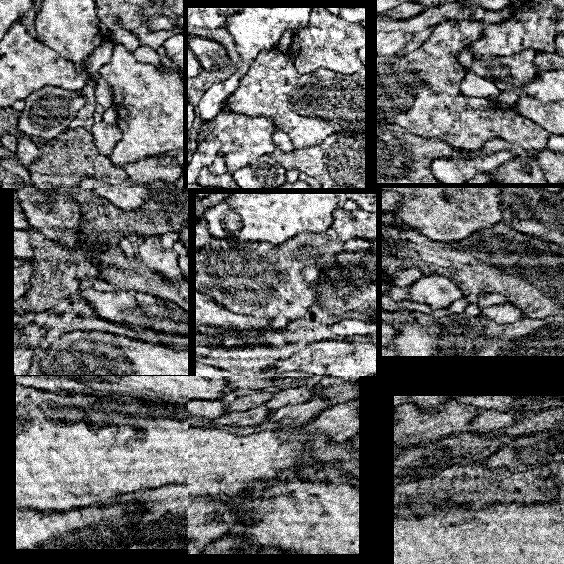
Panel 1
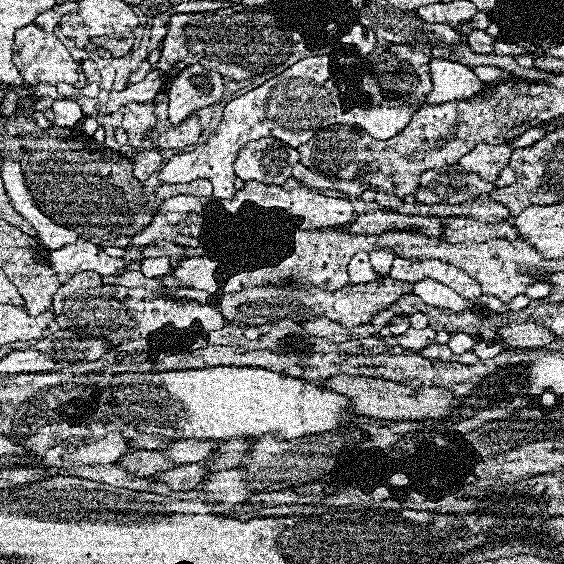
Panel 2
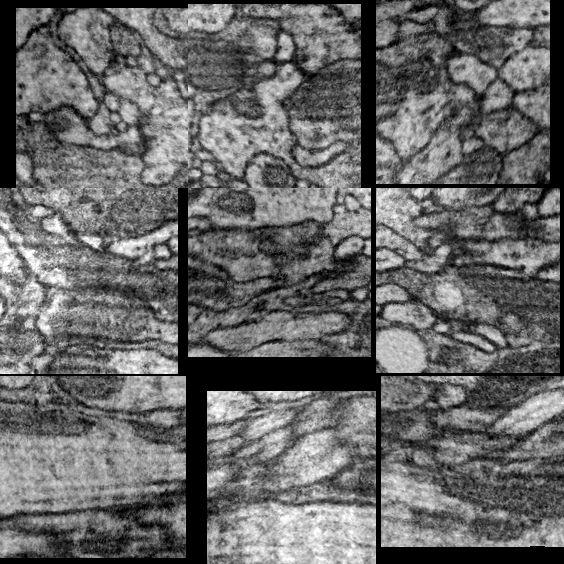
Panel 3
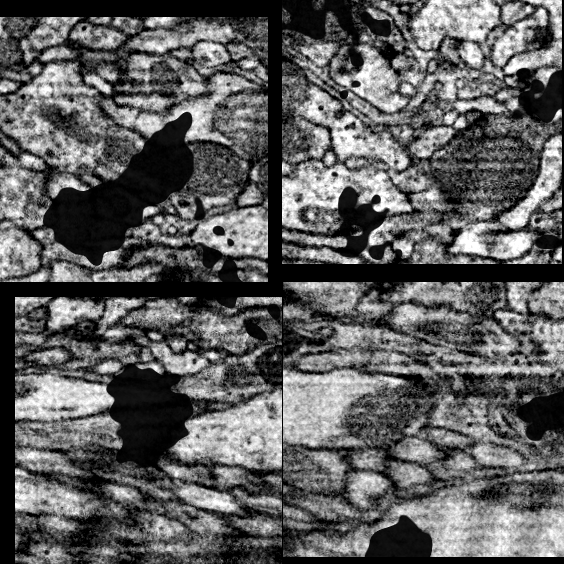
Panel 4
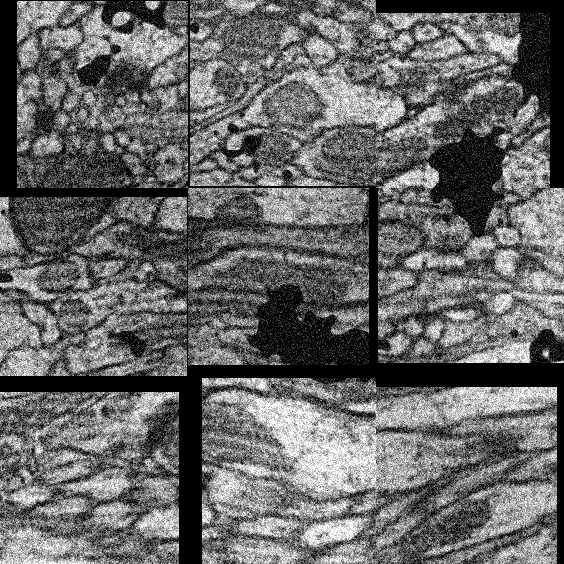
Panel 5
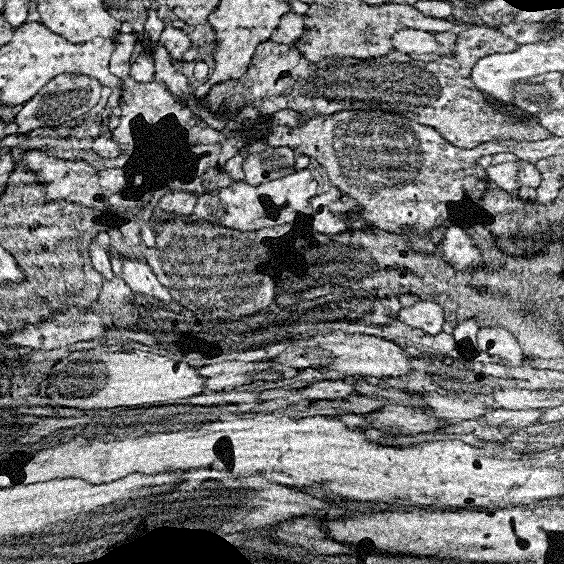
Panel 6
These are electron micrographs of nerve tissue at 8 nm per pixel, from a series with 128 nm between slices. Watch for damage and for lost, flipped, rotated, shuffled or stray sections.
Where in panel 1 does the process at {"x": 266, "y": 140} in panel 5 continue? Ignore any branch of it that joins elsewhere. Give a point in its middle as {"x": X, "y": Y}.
{"x": 260, "y": 174}

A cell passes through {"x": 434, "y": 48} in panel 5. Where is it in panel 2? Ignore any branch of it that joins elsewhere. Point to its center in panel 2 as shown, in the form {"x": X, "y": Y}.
{"x": 459, "y": 11}

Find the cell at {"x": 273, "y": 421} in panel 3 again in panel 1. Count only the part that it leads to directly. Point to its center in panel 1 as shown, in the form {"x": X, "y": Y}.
{"x": 299, "y": 396}

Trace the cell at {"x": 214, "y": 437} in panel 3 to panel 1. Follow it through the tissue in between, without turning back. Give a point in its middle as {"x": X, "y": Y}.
{"x": 242, "y": 404}

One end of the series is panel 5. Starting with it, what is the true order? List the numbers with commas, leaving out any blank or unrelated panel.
5, 4, 2, 3, 1, 6

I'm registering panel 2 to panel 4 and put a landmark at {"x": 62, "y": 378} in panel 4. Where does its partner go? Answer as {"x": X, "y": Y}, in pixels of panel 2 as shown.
{"x": 515, "y": 364}

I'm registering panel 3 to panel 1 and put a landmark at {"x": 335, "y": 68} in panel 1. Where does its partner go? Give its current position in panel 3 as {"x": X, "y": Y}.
{"x": 346, "y": 61}

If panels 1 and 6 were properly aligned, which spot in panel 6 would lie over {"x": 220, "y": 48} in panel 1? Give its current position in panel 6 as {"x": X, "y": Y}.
{"x": 220, "y": 40}

